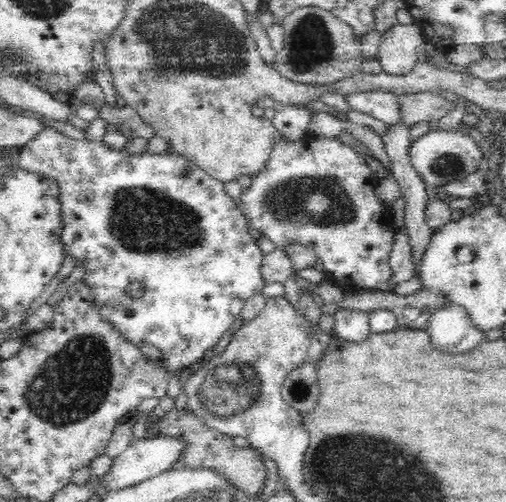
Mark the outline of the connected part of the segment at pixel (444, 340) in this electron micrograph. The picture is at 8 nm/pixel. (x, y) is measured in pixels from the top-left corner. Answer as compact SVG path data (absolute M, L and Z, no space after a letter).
M445 304L435 309L425 329L433 346L449 353L464 353L485 340L485 331L473 324L462 306Z

